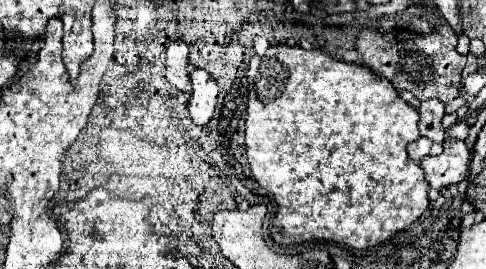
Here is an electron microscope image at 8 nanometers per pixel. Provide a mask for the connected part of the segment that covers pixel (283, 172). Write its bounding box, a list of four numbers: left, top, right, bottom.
[245,44,429,250]

